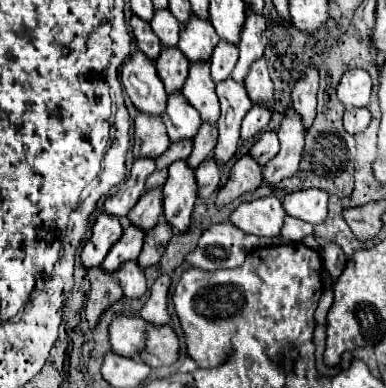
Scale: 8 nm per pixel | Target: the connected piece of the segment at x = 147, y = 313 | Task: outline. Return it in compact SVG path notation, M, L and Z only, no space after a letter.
M161 275L155 279L151 287L151 297L145 303L145 307L139 311L139 315L149 321L151 325L167 325L171 321L171 315L167 311L167 295L171 287L171 277Z

